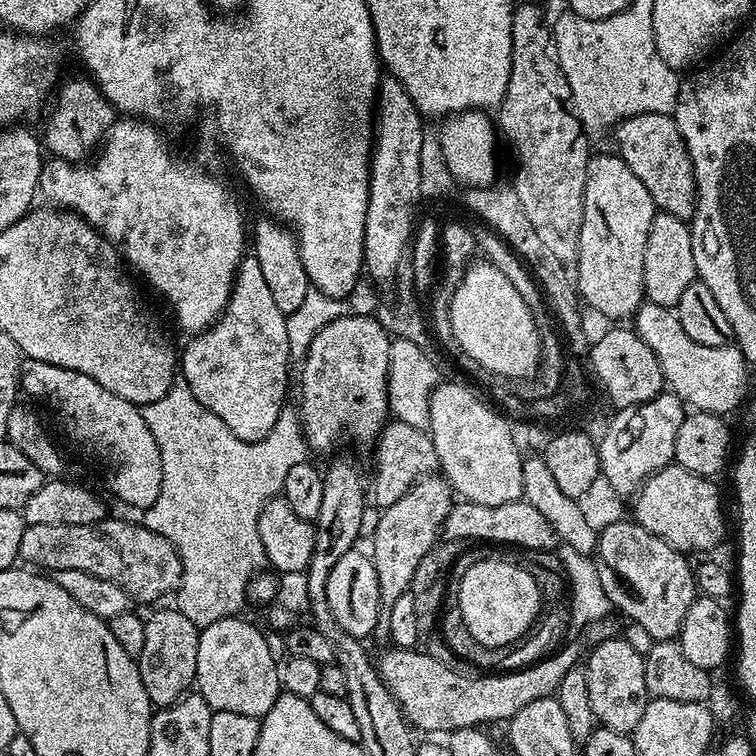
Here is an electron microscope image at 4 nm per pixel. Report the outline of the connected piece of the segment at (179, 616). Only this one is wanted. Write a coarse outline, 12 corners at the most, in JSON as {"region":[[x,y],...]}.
{"region":[[169,606],[145,619],[138,657],[157,709],[196,683],[200,629]]}

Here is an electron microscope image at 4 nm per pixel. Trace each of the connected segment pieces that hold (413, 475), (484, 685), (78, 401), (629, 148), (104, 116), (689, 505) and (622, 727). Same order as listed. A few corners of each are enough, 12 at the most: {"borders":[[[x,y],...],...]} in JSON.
{"borders":[[[397,418],[374,451],[370,496],[394,506],[440,467],[431,435]],[[389,647],[381,682],[413,729],[507,722],[555,697],[560,650],[462,677],[427,651]],[[25,359],[19,391],[60,415],[108,488],[158,502],[162,454],[137,405]],[[669,114],[615,125],[615,155],[659,211],[691,221],[696,179]],[[91,79],[64,81],[42,144],[80,162],[118,113]],[[675,462],[634,496],[635,523],[685,554],[718,547],[720,492]],[[623,638],[587,653],[590,706],[631,734],[650,699],[644,658]]]}

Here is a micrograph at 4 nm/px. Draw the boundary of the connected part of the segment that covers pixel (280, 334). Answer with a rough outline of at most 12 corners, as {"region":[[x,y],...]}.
{"region":[[245,255],[182,380],[238,438],[274,430],[288,318]]}

